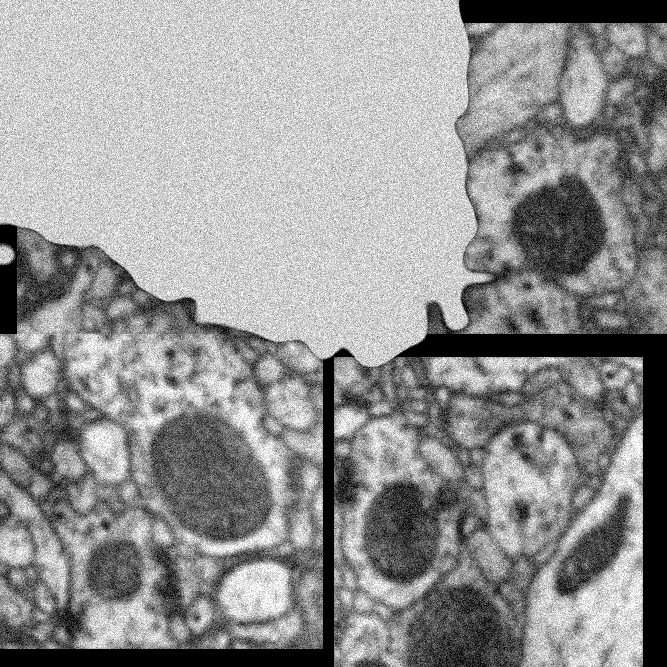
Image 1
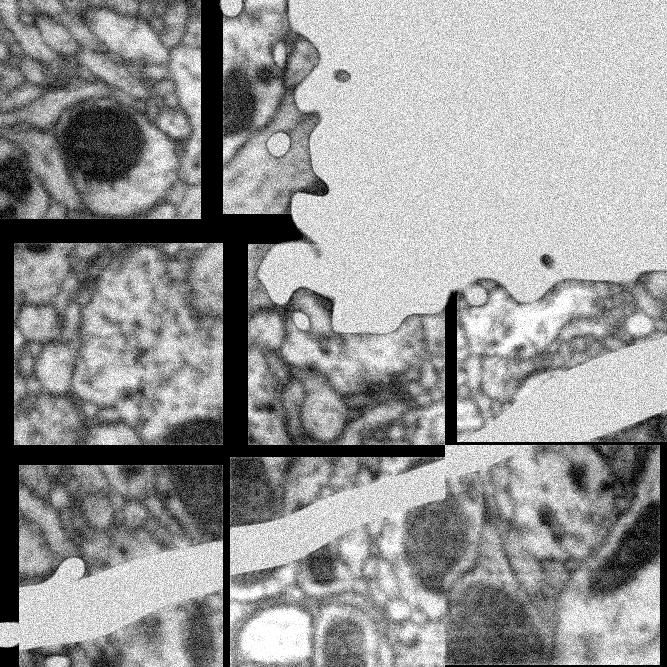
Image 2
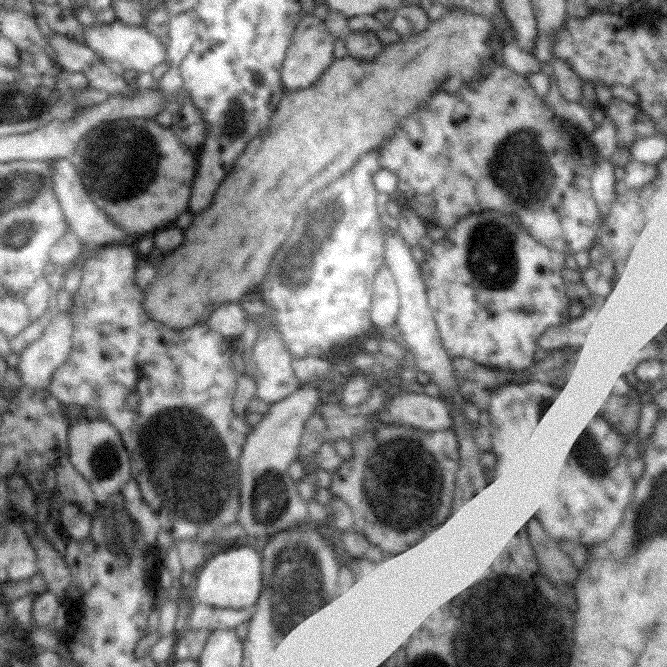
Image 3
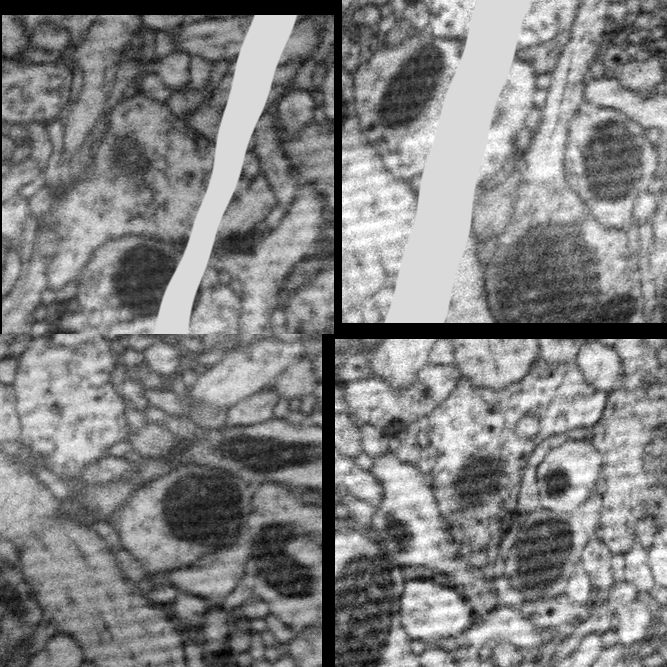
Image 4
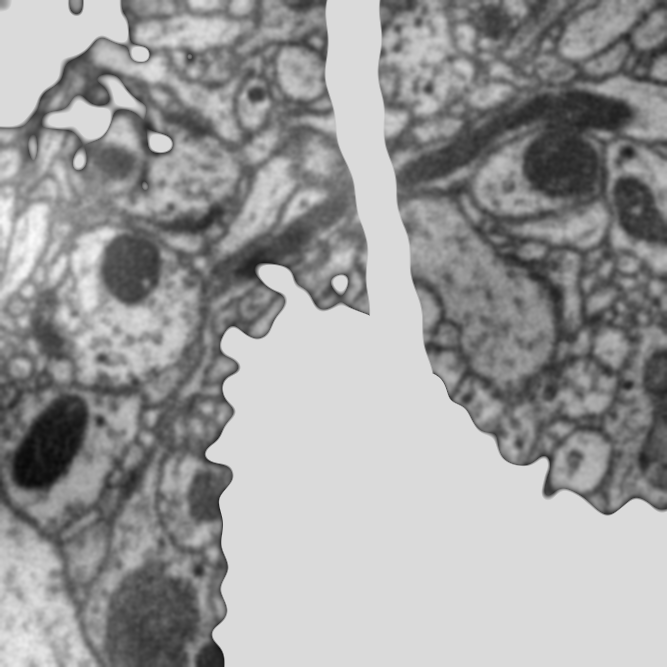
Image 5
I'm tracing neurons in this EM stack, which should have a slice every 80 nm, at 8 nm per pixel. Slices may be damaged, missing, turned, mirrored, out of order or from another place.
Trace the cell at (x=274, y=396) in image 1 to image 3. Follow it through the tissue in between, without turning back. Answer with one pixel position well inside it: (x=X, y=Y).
(x=276, y=381)

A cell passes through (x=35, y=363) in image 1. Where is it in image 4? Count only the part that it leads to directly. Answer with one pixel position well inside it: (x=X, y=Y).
(x=598, y=363)

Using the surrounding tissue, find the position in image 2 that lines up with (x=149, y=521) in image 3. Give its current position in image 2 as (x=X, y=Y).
(x=178, y=532)

